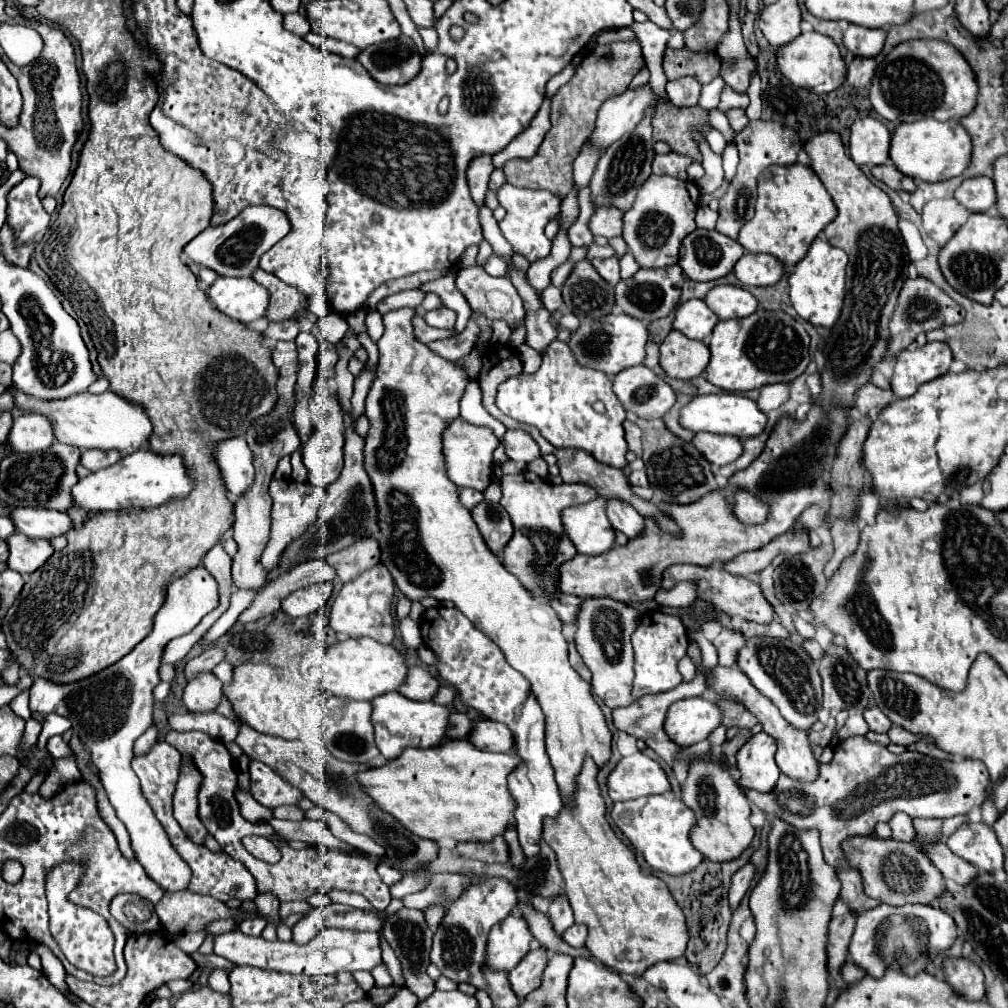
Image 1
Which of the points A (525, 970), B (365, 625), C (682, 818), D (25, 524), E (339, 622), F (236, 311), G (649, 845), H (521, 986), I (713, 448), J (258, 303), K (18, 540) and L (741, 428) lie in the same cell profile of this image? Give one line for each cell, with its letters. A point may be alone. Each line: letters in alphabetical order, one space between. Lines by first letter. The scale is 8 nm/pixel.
A H
B E
C G
D
F J
I
K
L

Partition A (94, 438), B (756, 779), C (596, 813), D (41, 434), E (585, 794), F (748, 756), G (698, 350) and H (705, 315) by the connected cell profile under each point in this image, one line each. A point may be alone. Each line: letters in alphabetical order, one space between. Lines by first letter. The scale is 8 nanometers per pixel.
A
B F
C E
D
G
H

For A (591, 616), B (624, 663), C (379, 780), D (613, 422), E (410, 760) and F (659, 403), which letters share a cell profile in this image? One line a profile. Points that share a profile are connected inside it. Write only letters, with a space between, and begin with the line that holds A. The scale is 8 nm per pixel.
A B
C E
D
F

